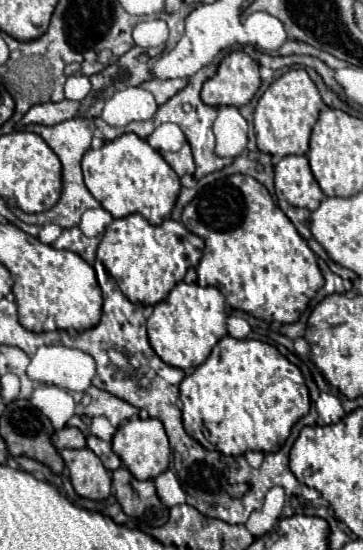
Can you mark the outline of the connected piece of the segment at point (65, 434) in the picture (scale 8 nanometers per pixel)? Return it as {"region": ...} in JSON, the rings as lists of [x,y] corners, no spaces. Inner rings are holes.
{"region":[[[64,427],[60,431],[54,431],[52,445],[58,451],[60,449],[82,449],[82,447],[86,447],[86,437],[74,427]]]}

